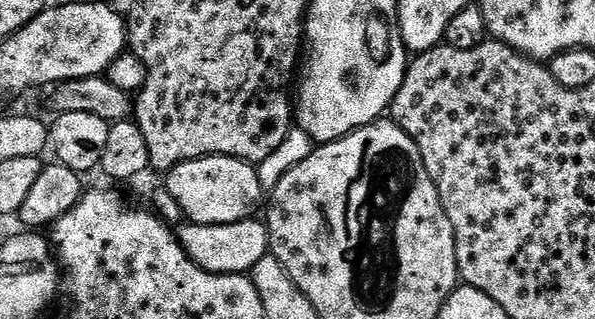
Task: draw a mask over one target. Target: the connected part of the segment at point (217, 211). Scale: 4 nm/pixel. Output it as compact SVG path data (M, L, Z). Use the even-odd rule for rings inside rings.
M199 158L193 162L183 162L167 171L166 188L182 208L185 219L198 226L221 226L231 222L242 222L253 217L252 209L260 202L262 191L255 165L240 158Z

